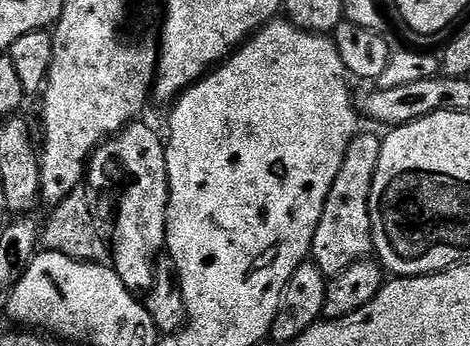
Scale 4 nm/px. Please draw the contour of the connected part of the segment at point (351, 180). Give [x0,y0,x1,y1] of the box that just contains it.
[311,132,380,279]

